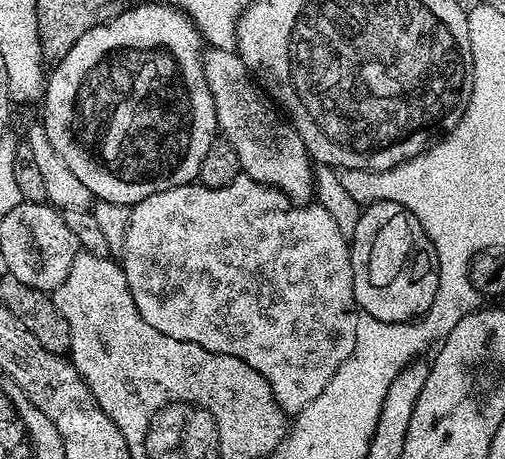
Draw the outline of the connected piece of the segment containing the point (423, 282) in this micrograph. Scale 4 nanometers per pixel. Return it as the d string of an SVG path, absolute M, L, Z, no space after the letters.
M373 202L360 212L349 238L358 311L384 322L412 322L424 316L439 288L437 253L427 232L398 202Z

